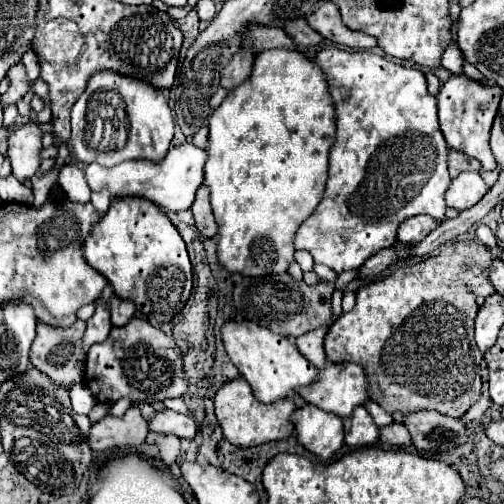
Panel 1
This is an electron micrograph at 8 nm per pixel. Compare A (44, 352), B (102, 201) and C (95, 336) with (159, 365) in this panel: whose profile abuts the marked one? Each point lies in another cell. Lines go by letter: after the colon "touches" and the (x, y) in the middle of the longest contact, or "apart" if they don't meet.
A: touches (83, 369)
B: apart
C: touches (99, 342)

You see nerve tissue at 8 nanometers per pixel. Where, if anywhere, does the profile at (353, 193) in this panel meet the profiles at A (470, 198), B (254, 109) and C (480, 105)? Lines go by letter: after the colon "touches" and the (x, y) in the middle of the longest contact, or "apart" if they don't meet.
A: touches (444, 193)
B: touches (328, 149)
C: touches (438, 124)

